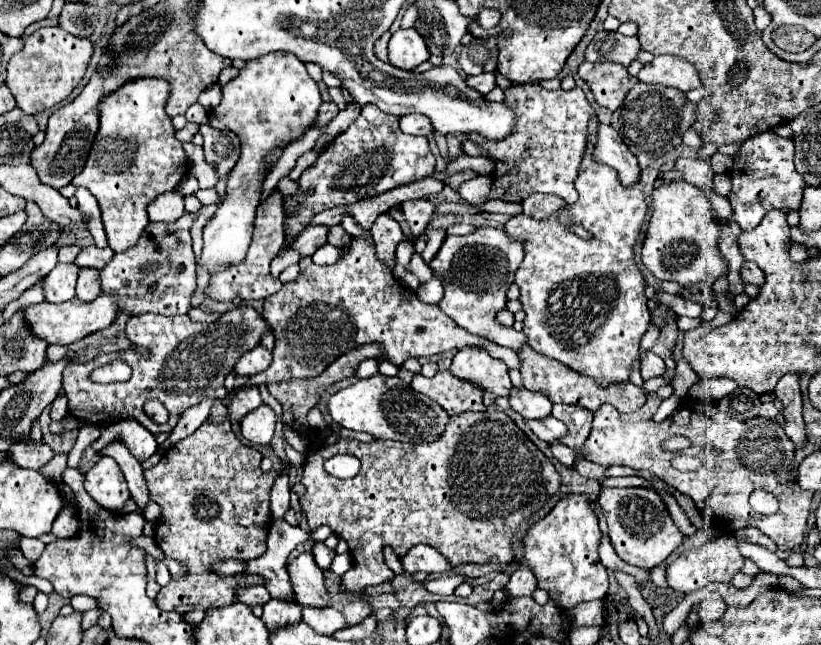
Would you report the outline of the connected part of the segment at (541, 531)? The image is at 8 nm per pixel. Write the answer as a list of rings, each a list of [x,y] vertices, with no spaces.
[[[584,494],[564,496],[548,516],[536,522],[524,536],[524,562],[532,568],[538,578],[538,588],[548,590],[562,608],[570,610],[580,602],[604,598],[608,592],[608,572],[600,564],[598,518]]]

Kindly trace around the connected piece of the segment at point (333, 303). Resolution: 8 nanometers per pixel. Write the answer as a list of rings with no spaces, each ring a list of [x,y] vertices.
[[[364,236],[352,238],[352,242],[342,248],[342,256],[336,264],[312,264],[302,270],[296,280],[284,284],[278,294],[268,296],[264,300],[262,316],[274,330],[276,346],[272,364],[264,372],[252,376],[256,386],[318,376],[326,364],[364,344],[380,344],[382,358],[396,366],[402,366],[410,356],[434,356],[476,344],[484,346],[492,358],[502,360],[508,370],[520,368],[516,352],[464,332],[464,328],[460,328],[438,306],[420,302],[414,292],[394,280],[392,268],[376,256],[376,244]]]

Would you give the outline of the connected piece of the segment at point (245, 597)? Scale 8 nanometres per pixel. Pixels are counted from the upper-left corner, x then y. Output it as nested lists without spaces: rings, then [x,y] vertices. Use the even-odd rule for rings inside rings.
[[[248,586],[248,588],[238,588],[236,590],[236,600],[248,606],[264,606],[268,604],[272,596],[268,594],[268,590],[264,586]]]

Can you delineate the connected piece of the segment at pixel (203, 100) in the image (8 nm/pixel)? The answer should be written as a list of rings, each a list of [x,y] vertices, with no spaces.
[[[216,83],[208,90],[204,90],[202,94],[200,94],[200,98],[198,98],[198,104],[202,104],[204,106],[204,110],[206,112],[212,112],[221,101],[221,86]]]

